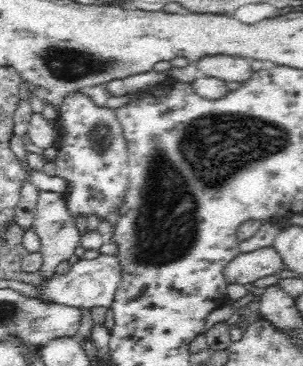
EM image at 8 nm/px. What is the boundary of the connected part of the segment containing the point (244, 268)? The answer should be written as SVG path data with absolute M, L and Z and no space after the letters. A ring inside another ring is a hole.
M275 246L263 247L251 253L242 253L227 265L225 276L229 283L251 284L251 282L278 275L287 269L283 254Z

